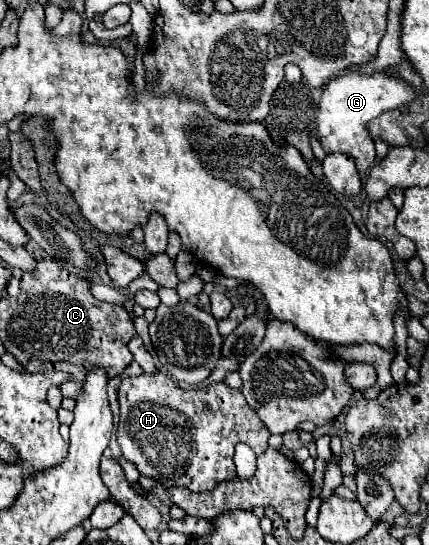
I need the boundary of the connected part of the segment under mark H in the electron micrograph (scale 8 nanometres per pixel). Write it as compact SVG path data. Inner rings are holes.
M142 373L140 377L128 377L122 381L118 389L120 403L120 423L118 423L118 443L122 447L122 455L132 461L138 471L146 477L160 481L164 487L188 487L190 491L206 491L216 483L232 479L234 469L234 447L238 443L246 443L254 449L256 455L268 449L268 427L256 417L256 413L246 405L240 389L230 389L224 383L200 387L194 391L180 389L168 375L164 373Z

